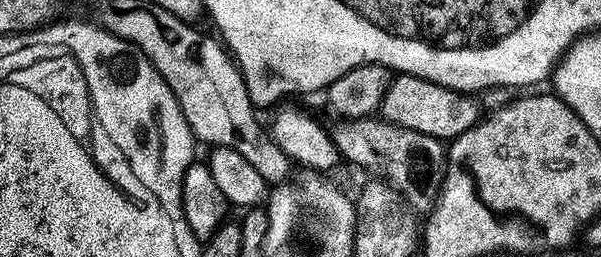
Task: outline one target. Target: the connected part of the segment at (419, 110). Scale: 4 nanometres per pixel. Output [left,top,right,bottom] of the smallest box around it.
[380,74,482,142]

